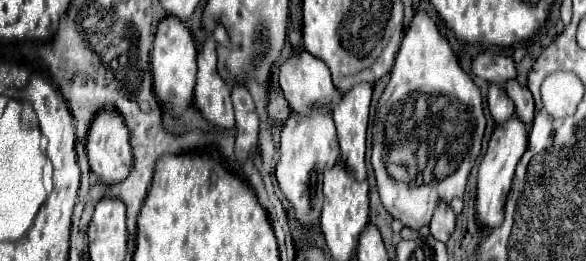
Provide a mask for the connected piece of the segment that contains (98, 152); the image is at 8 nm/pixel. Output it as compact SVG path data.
M102 110L96 114L90 132L88 132L88 142L86 142L86 154L90 162L90 170L102 184L118 184L122 182L130 168L132 168L132 148L128 140L128 128L124 124L124 118L120 114L110 114L108 110Z

